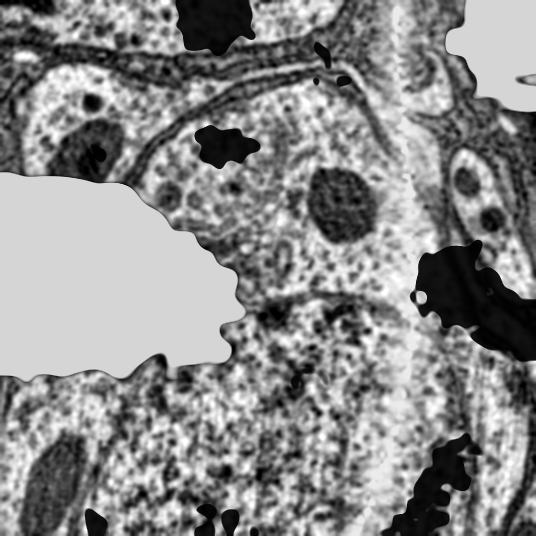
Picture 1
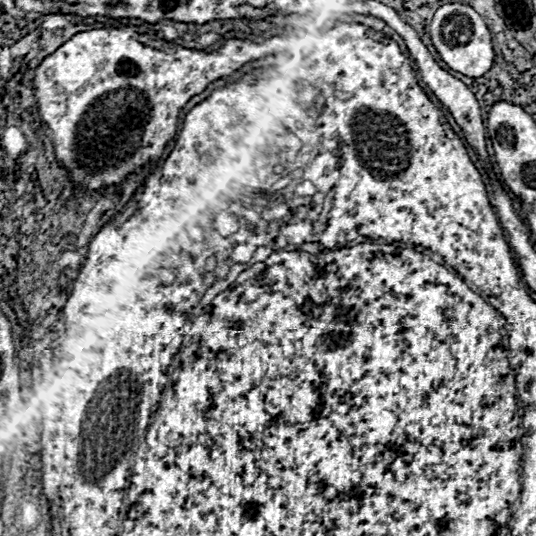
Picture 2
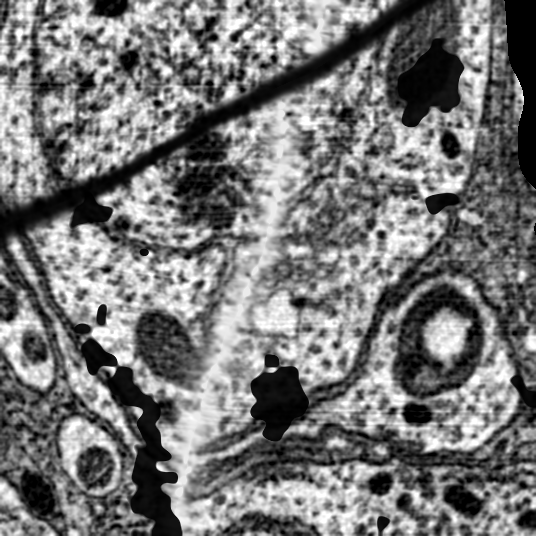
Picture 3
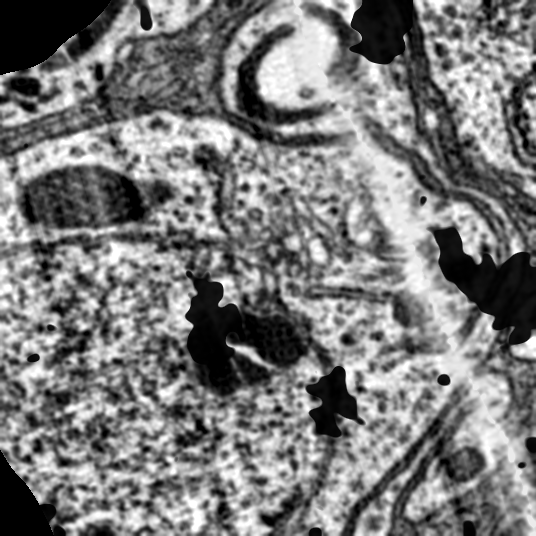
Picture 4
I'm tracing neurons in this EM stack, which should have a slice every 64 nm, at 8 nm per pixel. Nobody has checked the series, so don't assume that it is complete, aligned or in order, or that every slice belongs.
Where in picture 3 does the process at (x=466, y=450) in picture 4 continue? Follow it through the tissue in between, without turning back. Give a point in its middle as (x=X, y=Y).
(x=12, y=322)

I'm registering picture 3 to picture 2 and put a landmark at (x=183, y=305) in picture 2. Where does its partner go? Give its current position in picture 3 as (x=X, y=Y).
(x=357, y=155)

